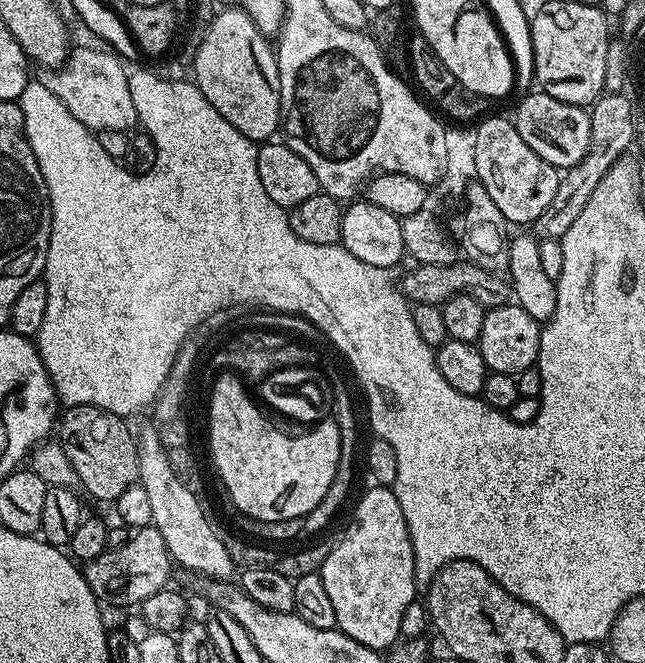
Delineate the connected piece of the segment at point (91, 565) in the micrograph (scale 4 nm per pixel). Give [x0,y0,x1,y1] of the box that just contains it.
[82,526,174,608]

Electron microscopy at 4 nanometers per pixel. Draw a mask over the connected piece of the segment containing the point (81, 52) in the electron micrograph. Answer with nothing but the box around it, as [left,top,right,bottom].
[44,48,138,131]

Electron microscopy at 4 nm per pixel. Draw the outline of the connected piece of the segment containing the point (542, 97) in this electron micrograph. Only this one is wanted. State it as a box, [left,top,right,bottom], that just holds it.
[514,90,590,170]

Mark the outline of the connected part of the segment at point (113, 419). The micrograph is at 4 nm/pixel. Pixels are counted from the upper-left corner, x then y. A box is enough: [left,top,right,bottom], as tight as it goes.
[58,404,138,501]

